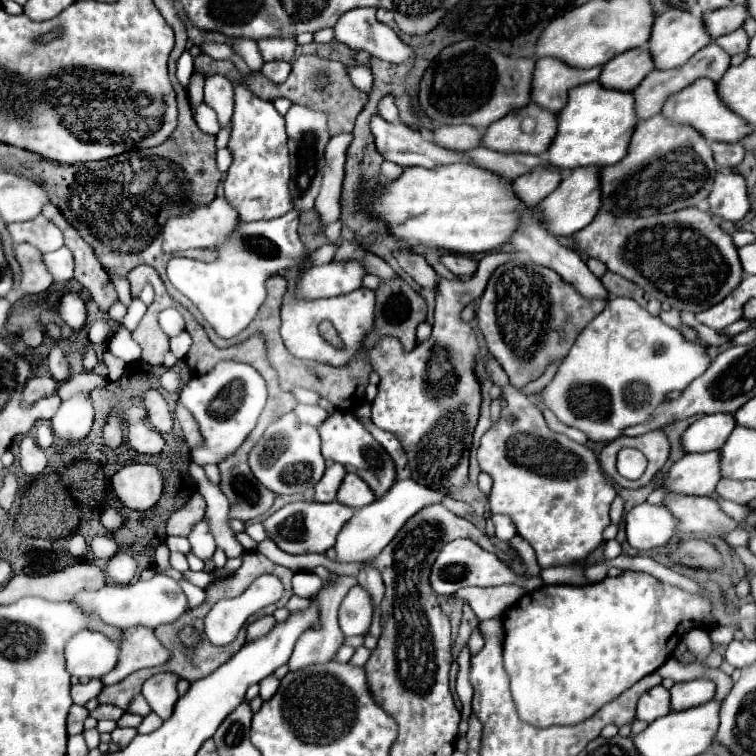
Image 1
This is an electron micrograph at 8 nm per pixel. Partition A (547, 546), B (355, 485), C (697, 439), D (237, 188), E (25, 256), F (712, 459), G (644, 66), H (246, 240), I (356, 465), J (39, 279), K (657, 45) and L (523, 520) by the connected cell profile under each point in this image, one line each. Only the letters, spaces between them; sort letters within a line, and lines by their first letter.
A L
B
C
D
E J
F
G
H
I
K

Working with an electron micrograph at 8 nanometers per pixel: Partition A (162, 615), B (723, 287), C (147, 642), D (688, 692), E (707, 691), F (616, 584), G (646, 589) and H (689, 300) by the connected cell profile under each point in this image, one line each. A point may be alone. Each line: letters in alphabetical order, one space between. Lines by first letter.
A
B H
C
D E
F G

